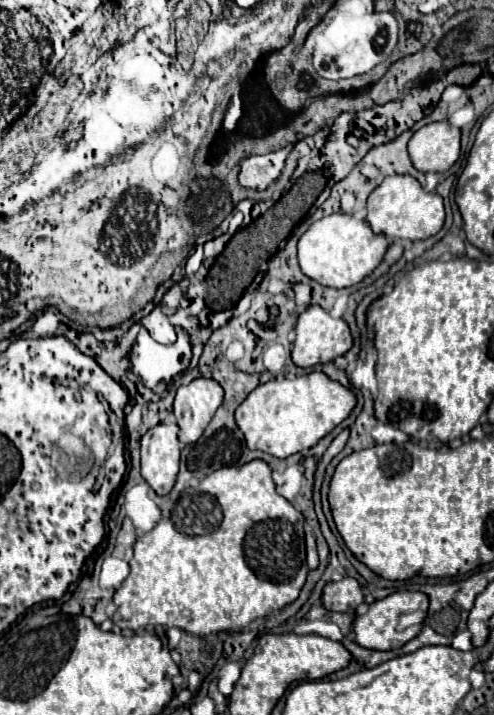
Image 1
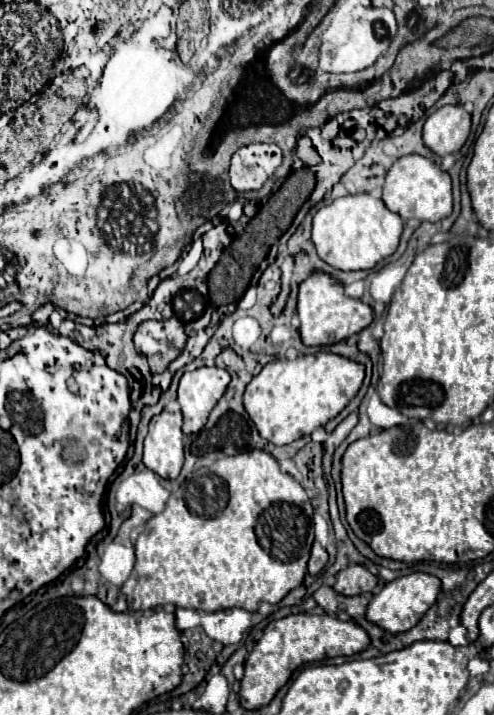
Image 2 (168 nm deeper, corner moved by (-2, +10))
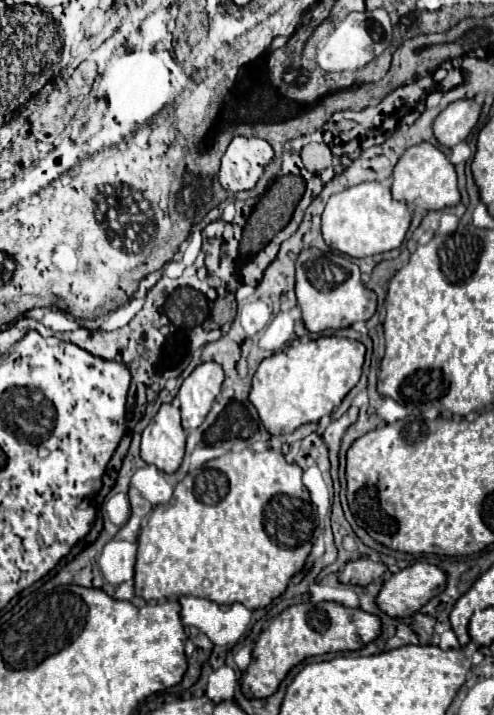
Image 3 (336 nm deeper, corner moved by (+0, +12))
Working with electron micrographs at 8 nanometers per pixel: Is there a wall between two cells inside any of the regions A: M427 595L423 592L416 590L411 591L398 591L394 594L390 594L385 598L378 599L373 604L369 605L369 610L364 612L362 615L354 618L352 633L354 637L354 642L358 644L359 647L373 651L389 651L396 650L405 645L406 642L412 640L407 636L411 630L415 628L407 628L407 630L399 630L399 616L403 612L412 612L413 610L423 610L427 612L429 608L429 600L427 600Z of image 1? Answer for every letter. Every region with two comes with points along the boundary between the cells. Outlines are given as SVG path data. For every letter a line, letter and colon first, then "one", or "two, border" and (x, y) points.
A: one

